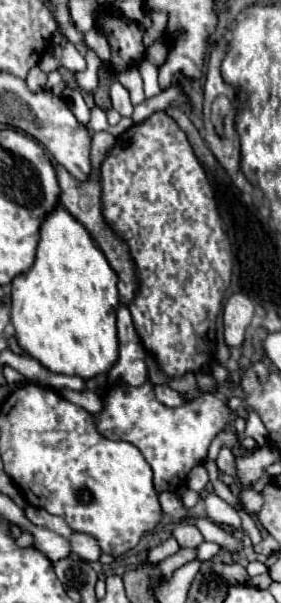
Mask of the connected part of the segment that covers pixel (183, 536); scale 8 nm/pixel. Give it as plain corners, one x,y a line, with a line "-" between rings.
178,524
172,534
182,548
198,548
204,542
204,536
200,534
200,530
192,524

